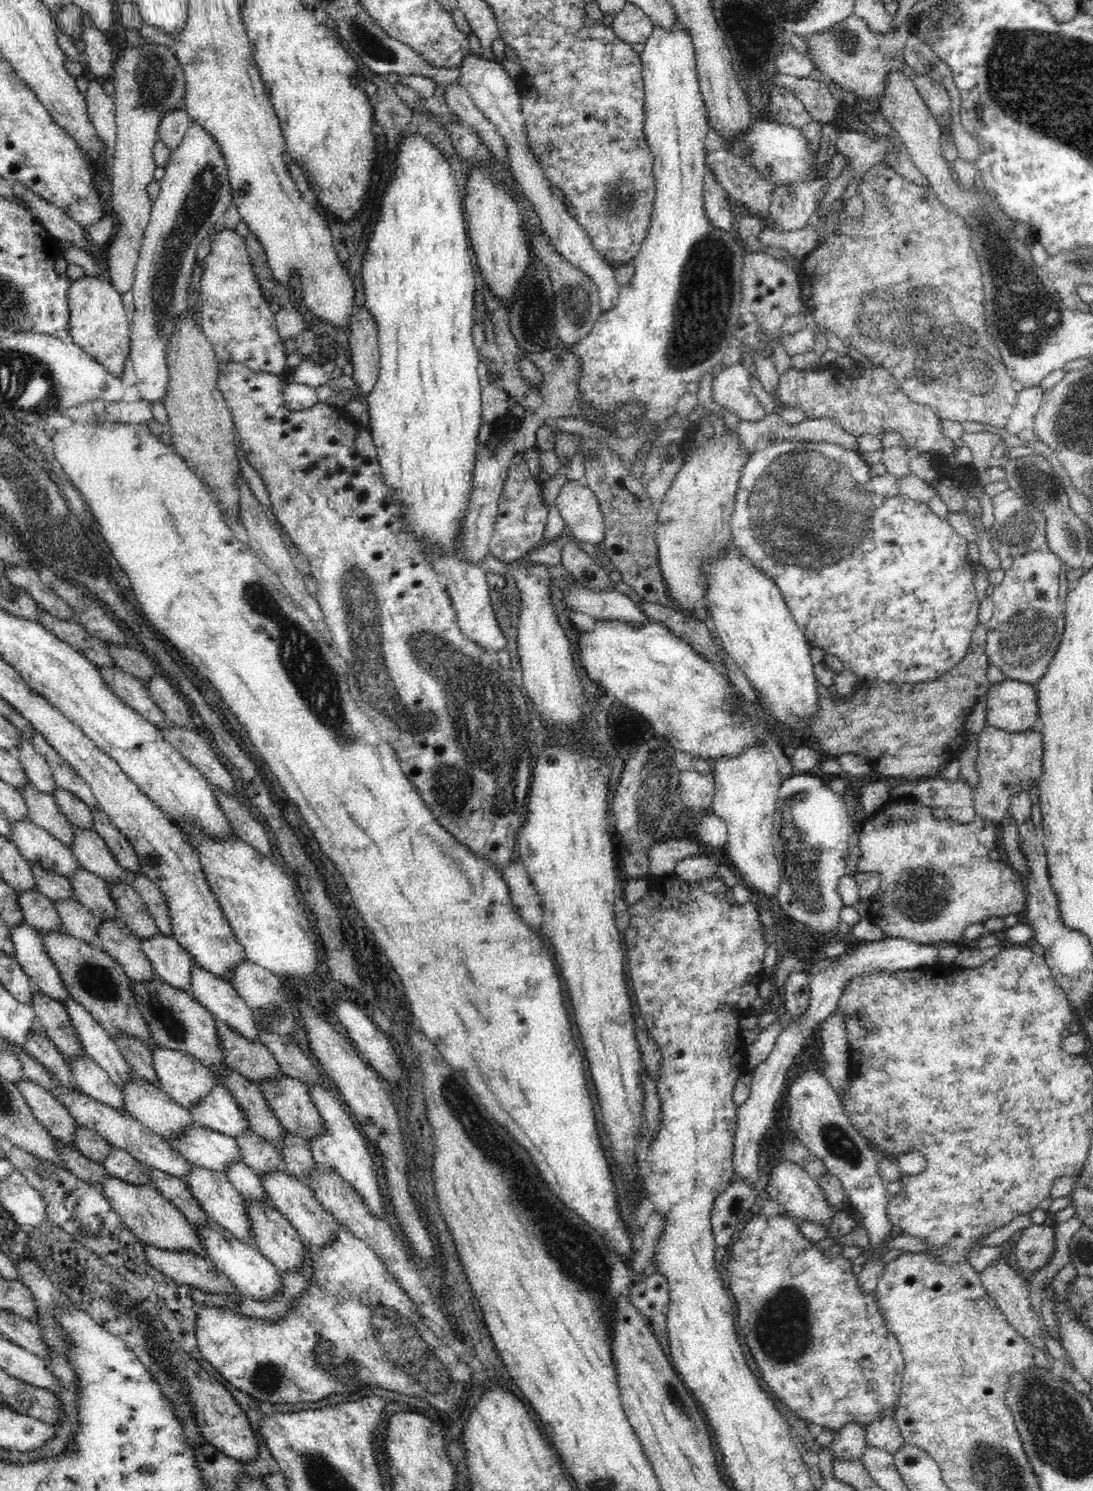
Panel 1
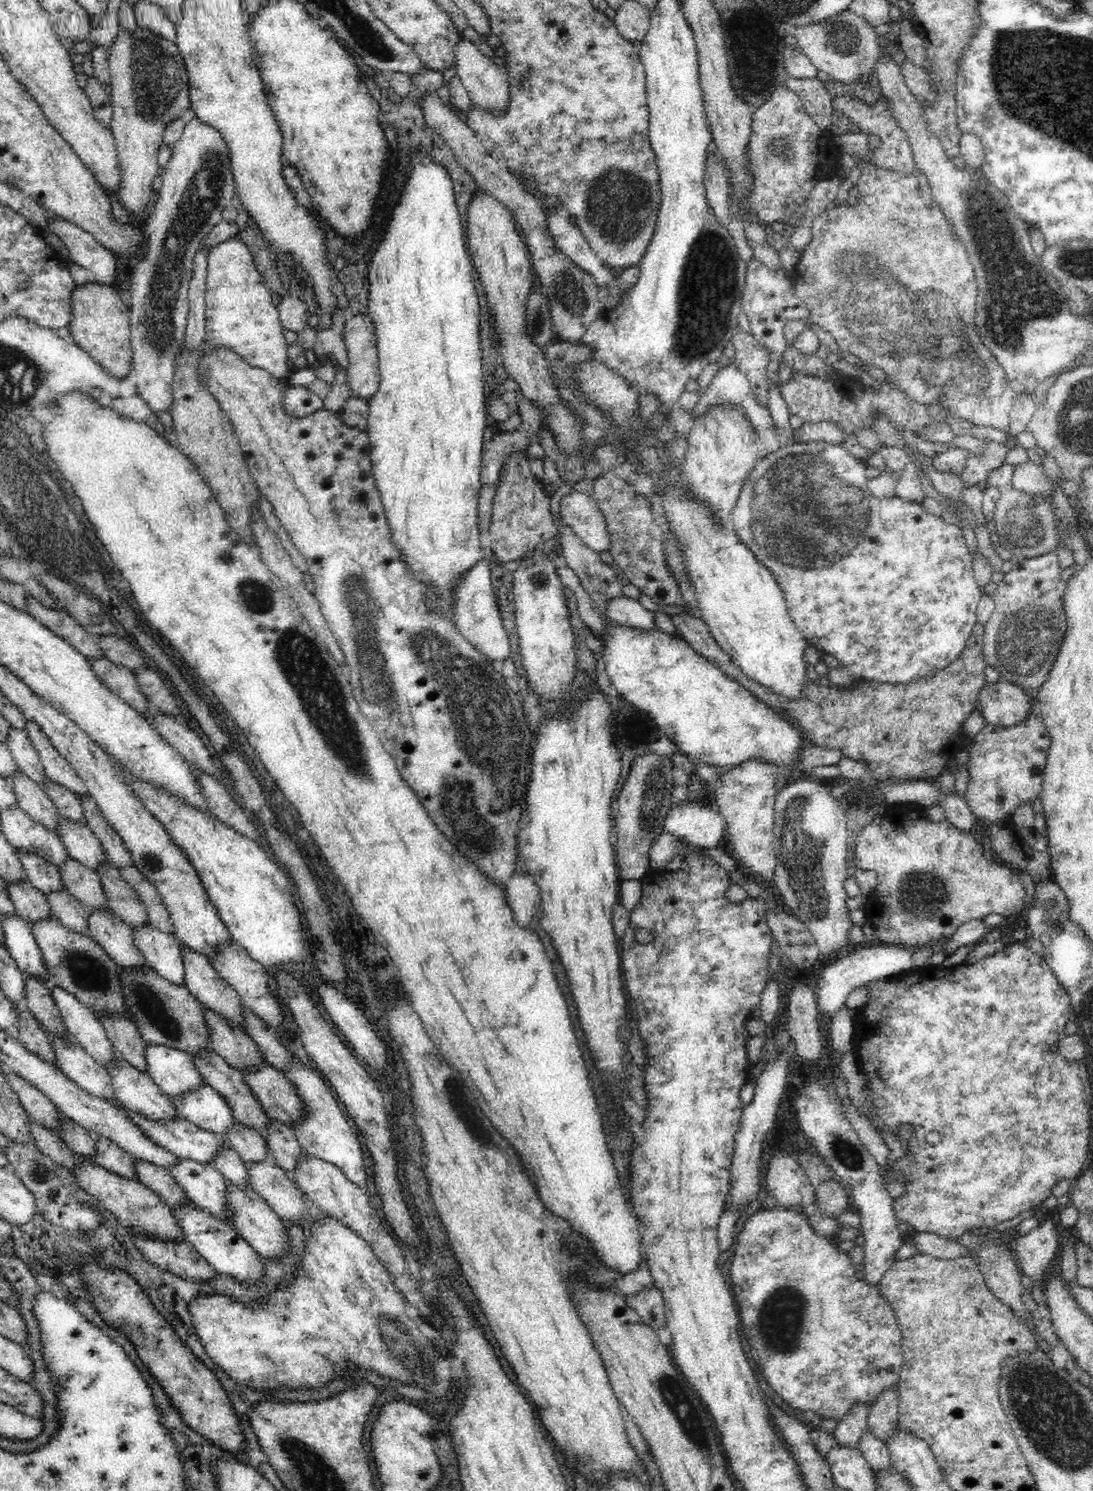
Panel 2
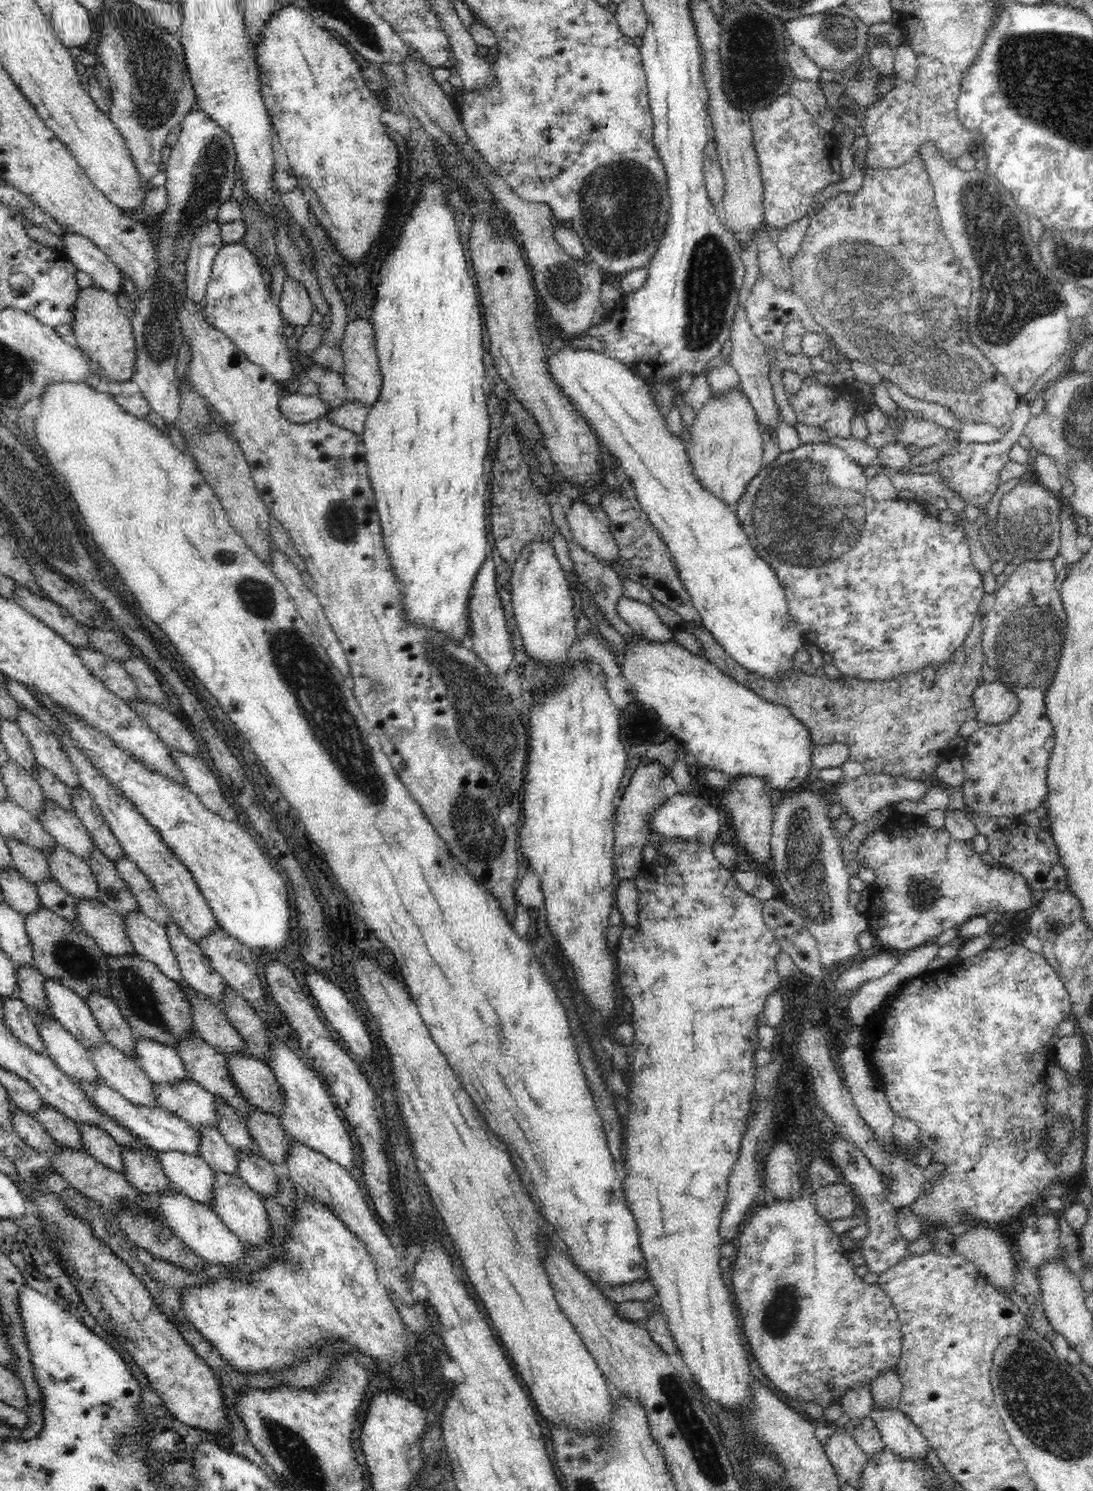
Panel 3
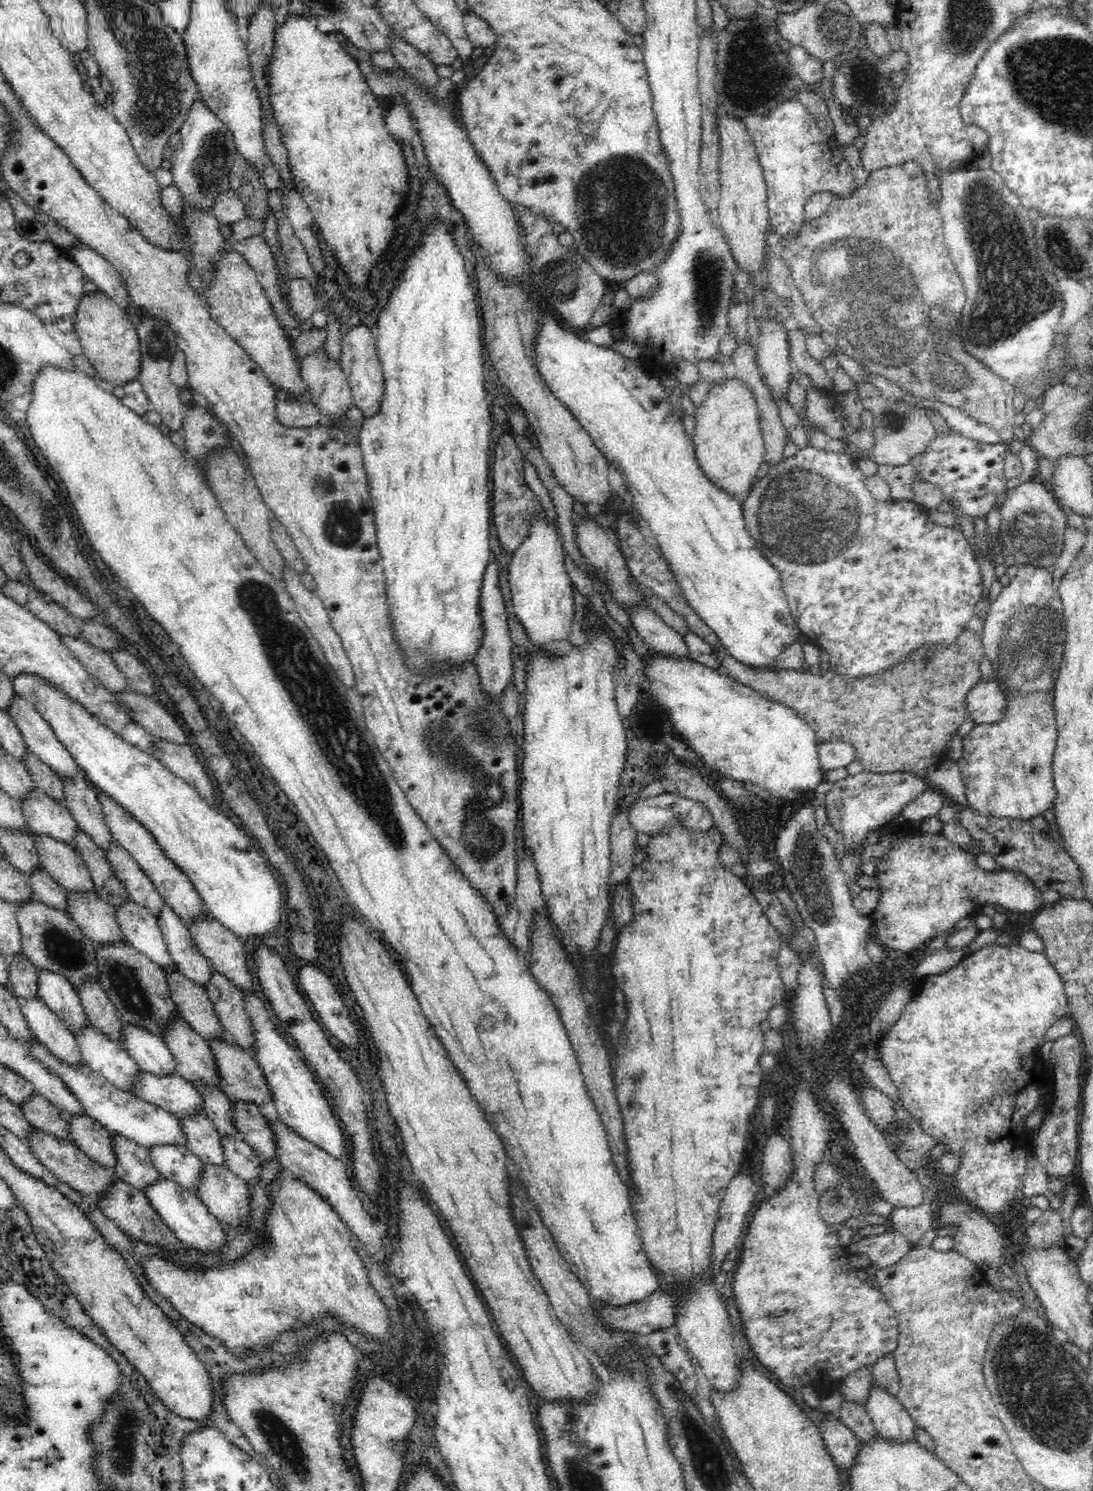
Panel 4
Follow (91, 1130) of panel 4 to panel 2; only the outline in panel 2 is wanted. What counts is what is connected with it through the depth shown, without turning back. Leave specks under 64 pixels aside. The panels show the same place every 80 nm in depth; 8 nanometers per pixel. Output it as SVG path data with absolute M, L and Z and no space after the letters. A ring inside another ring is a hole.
M94 1134L96 1139L96 1157L94 1162L107 1171L130 1180L137 1180L135 1158L111 1140Z

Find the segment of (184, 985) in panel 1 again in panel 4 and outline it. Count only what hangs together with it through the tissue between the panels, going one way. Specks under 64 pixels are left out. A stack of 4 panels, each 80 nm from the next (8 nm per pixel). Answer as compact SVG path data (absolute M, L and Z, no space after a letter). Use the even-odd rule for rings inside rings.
M128 898L114 908L114 914L128 943L166 972L176 970L174 959L158 927L158 918L147 908Z

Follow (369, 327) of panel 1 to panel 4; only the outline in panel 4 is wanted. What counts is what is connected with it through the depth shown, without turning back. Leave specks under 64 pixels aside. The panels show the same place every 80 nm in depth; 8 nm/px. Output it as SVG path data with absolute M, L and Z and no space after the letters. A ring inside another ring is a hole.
M364 324L349 328L348 333L342 339L340 359L341 367L346 373L348 384L351 386L352 402L364 413L364 420L369 419L375 412L378 412L385 391L385 380L378 357L375 330L364 326Z

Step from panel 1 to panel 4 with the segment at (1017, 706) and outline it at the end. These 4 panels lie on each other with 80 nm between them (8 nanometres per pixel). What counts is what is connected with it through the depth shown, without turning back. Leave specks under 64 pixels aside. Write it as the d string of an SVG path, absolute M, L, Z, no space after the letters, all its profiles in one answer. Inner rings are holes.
M982 680L974 685L966 698L967 713L975 723L998 723L1007 714L1009 701L996 680Z

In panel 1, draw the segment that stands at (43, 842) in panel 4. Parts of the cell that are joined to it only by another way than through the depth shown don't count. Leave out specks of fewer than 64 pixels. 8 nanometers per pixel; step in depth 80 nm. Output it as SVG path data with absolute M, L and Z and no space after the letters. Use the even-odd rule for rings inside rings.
M82 867L72 872L68 879L74 889L74 898L89 908L98 920L116 917L116 903L110 895L110 885L106 880Z

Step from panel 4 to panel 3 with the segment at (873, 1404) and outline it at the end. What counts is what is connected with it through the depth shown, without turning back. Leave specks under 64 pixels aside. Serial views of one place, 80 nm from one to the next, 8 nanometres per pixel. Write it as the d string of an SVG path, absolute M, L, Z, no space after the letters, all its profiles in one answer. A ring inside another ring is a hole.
M872 1406L869 1414L880 1431L885 1450L902 1459L916 1459L928 1464L929 1442L898 1408L889 1406Z

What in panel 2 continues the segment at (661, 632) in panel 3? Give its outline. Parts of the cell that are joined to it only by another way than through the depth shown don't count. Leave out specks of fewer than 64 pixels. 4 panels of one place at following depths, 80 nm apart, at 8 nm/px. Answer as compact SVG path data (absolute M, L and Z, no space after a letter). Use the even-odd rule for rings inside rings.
M626 595L611 598L605 608L607 609L603 618L615 620L618 625L656 629L653 612L644 608L638 600L628 598Z

